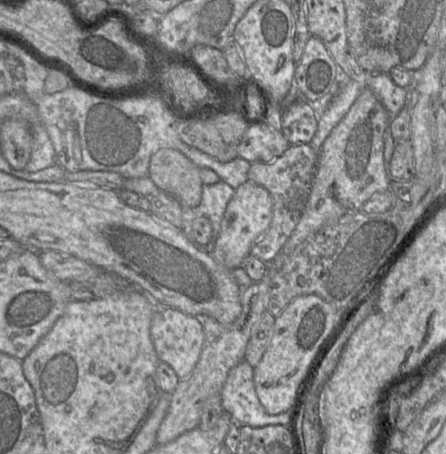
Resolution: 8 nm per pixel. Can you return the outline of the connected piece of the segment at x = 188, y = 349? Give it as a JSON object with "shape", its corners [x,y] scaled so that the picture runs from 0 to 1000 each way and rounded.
{"shape":[[[352,676],[336,714],[339,747],[361,797],[383,806],[397,828],[417,835],[446,793],[457,753],[457,722],[444,700],[399,681]]]}

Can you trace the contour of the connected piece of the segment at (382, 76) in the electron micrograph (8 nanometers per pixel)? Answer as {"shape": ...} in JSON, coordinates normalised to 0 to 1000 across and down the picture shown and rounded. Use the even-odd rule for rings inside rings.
{"shape":[[[818,161],[818,192],[850,216],[877,260],[886,260],[906,238],[913,196],[883,183],[872,161]]]}

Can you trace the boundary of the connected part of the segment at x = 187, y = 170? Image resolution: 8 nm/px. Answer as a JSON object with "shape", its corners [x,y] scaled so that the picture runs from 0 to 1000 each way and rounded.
{"shape":[[[363,326],[334,359],[334,392],[365,423],[395,434],[404,449],[439,456],[453,438],[448,370],[404,333]]]}

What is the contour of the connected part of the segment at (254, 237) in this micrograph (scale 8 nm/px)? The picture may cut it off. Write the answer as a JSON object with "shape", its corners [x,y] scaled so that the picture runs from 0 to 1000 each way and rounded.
{"shape":[[[554,399],[527,416],[516,438],[493,498],[475,564],[498,586],[522,595],[545,586],[561,562],[565,540],[585,524],[603,502],[612,480],[612,443],[596,414],[572,401]]]}

